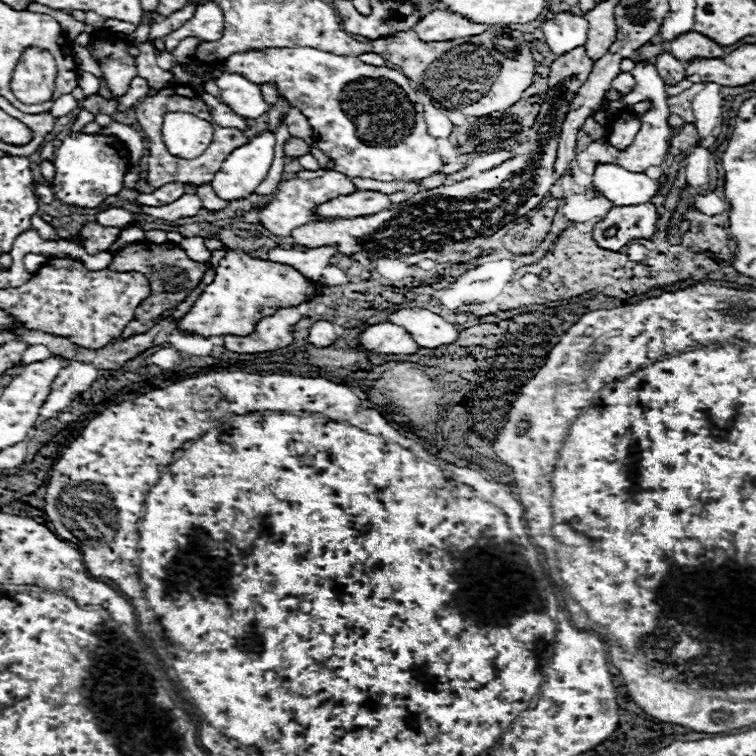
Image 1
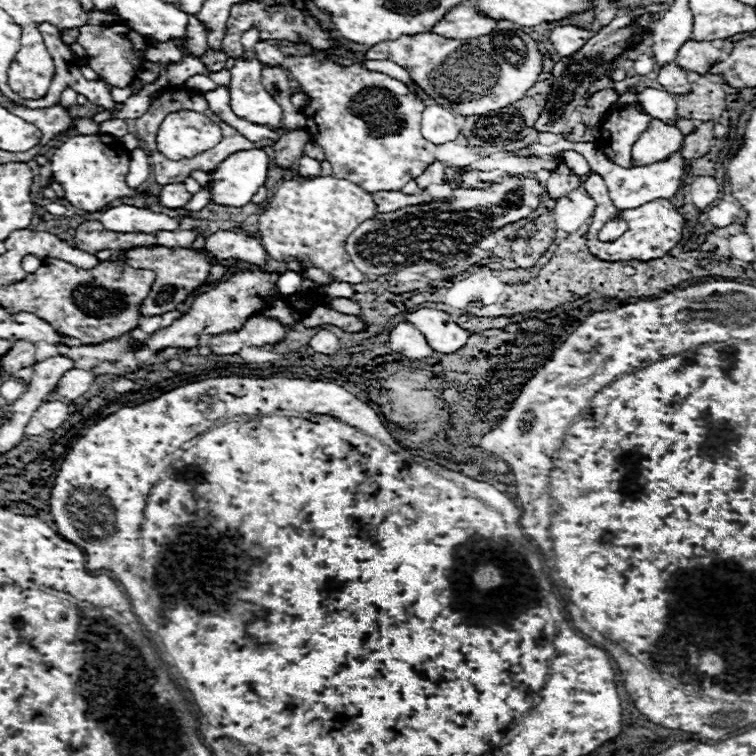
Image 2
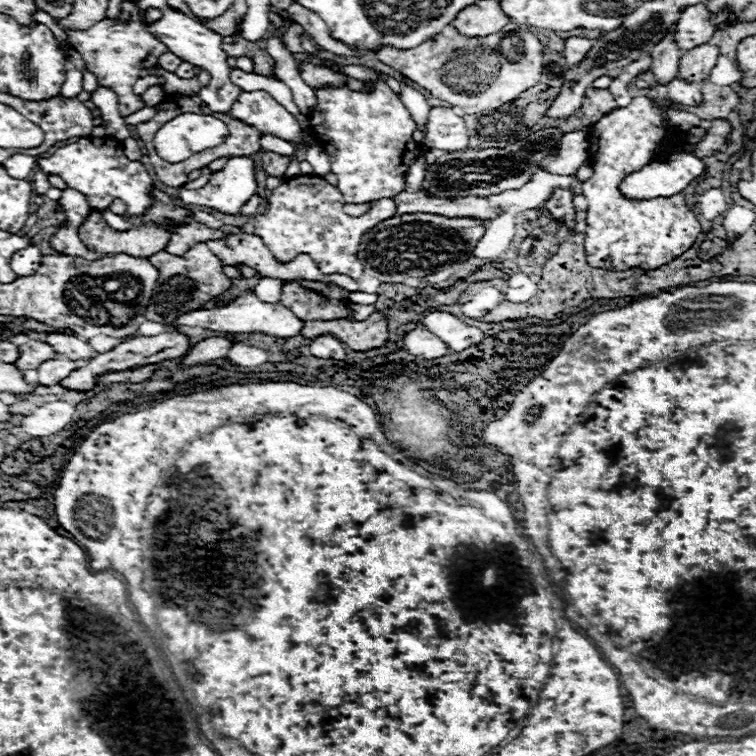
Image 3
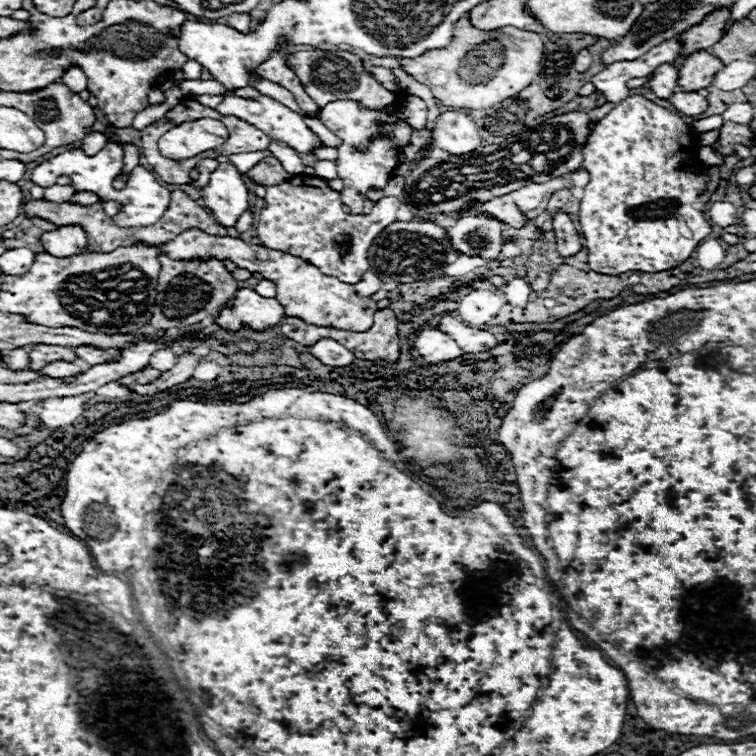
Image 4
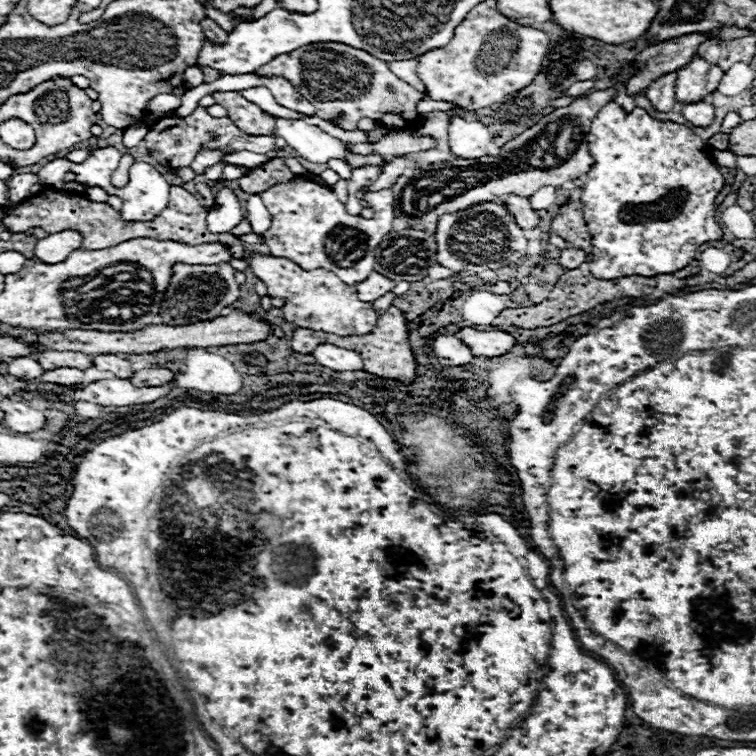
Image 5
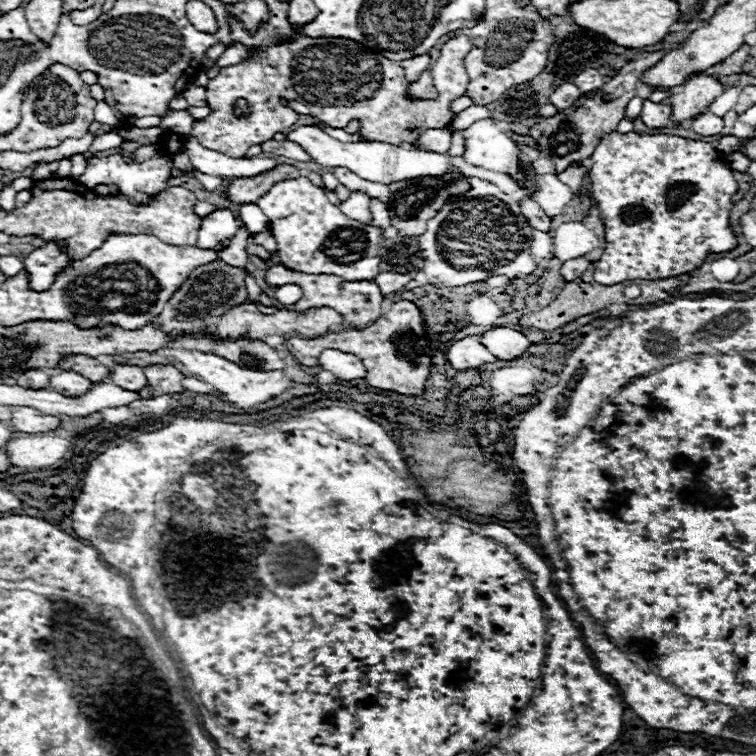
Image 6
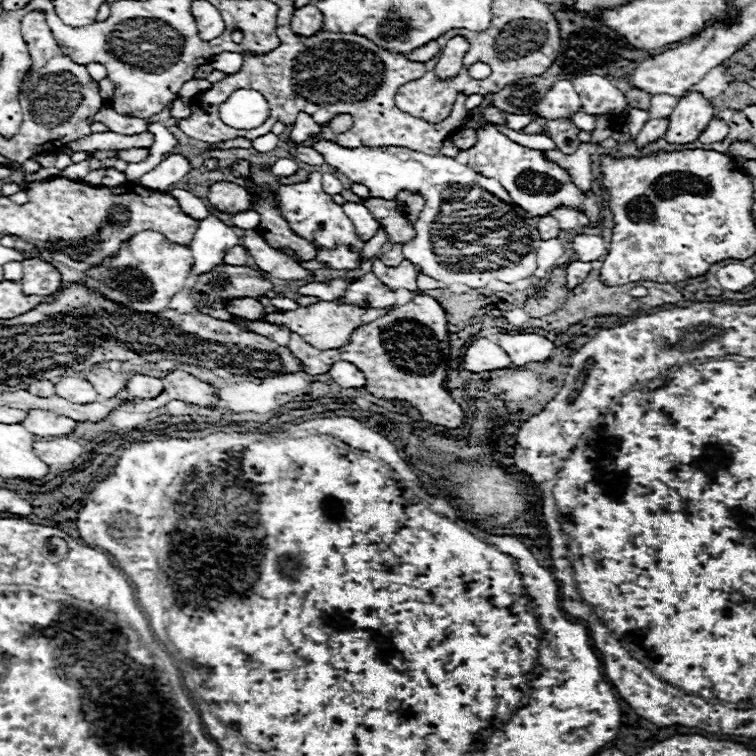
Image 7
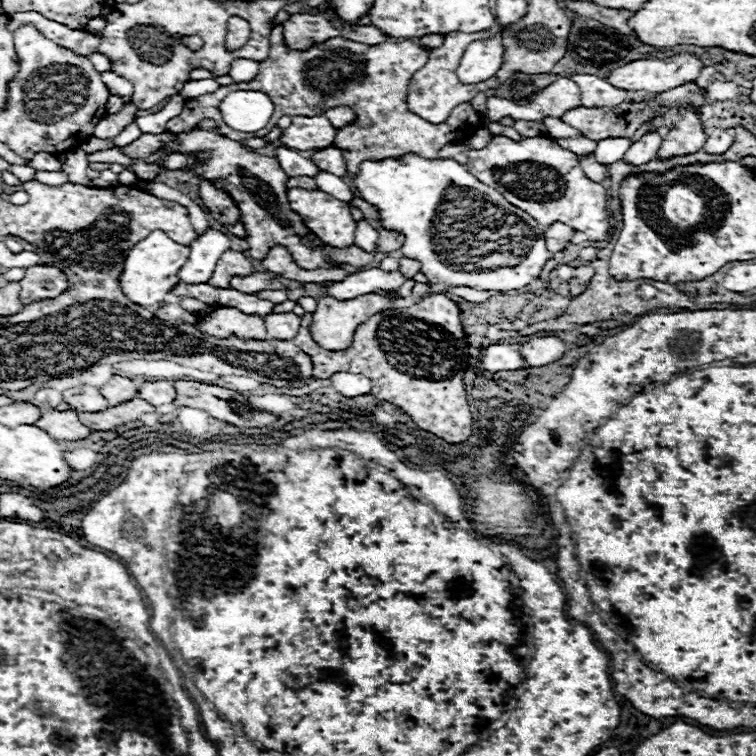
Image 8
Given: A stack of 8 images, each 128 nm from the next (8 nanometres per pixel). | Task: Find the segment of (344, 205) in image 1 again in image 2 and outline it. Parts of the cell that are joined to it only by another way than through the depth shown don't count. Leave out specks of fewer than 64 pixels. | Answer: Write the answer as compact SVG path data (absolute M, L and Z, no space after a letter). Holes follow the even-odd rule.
M374 192L370 196L372 196L374 204L376 204L376 212L378 214L382 214L382 212L394 212L396 208L402 208L402 206L408 206L408 204L422 204L422 202L434 200L428 194L406 196L406 194L400 194L400 192Z

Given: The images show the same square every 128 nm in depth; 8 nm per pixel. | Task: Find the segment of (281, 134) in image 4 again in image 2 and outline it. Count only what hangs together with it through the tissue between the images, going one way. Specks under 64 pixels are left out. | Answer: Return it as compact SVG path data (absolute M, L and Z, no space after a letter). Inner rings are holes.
M252 28L252 30L248 30L248 32L244 32L244 48L246 48L246 56L248 58L252 58L254 56L254 52L252 52L252 48L254 48L254 44L256 42L260 42L260 38L258 38L258 30L256 28ZM236 60L234 68L230 68L230 82L226 86L230 90L230 106L236 116L262 126L280 126L282 108L276 100L264 90L260 78L260 62L252 60Z

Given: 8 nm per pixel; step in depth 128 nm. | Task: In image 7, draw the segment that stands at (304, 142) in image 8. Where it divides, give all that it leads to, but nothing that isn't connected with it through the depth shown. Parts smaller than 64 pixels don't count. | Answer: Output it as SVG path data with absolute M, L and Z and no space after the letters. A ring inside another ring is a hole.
M300 112L298 120L296 120L294 128L292 128L292 134L290 134L294 138L294 142L300 144L300 142L306 142L306 140L310 140L310 138L314 138L318 134L320 134L320 126L312 120L312 116L306 114L306 112Z

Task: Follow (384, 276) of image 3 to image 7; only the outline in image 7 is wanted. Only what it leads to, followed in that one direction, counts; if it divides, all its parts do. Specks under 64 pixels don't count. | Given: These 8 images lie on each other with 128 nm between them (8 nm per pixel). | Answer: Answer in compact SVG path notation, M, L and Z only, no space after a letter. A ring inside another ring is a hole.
M390 244L386 250L382 250L378 254L378 258L388 264L388 266L400 266L404 262L404 254L402 254L404 244Z

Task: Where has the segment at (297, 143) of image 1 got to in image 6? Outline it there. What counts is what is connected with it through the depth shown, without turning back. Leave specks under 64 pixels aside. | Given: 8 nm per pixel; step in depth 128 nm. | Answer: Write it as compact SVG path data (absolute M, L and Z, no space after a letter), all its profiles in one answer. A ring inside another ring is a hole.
M278 164L274 170L268 170L264 174L252 176L252 178L234 178L234 182L228 188L228 198L234 204L248 204L256 202L260 196L264 196L274 184L282 180L294 180L300 176L300 170L290 164Z

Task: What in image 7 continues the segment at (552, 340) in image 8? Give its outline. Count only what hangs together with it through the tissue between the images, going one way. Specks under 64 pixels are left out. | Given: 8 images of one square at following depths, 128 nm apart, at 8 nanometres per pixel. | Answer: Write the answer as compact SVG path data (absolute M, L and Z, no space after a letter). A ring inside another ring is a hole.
M504 332L496 334L496 344L508 352L508 358L516 366L524 366L528 362L544 362L550 358L552 350L556 348L550 340L538 334L524 334L524 332Z

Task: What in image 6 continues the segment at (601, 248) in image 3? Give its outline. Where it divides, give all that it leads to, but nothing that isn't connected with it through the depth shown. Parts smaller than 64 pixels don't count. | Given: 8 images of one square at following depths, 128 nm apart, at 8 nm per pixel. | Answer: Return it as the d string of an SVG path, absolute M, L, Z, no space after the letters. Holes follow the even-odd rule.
M610 132L610 134L604 134L592 154L594 158L594 164L588 172L590 176L590 192L592 192L592 198L600 210L600 218L604 222L604 252L600 256L600 260L596 262L594 266L594 280L600 282L600 284L618 284L618 282L626 282L626 280L658 280L658 278L672 278L672 276L680 276L680 274L686 274L686 272L692 272L696 268L700 268L700 264L706 260L706 256L710 252L726 252L726 250L732 250L736 246L736 236L732 232L732 226L728 222L728 216L730 216L730 208L732 208L732 200L730 196L738 190L738 184L732 176L732 170L726 166L724 162L724 156L708 142L700 142L700 140L690 140L690 138L682 138L682 136L672 136L672 134L638 134L638 132L626 132L626 134L620 134L620 132Z

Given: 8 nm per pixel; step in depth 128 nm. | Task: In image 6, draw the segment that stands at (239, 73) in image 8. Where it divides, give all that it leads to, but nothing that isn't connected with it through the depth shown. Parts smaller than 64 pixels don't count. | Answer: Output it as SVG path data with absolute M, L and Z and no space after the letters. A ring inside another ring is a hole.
M234 42L234 44L224 52L224 56L218 58L216 66L226 68L226 66L232 66L232 64L240 64L240 62L244 62L244 60L248 58L248 54L250 54L250 48L248 48L248 46L240 44L240 42Z

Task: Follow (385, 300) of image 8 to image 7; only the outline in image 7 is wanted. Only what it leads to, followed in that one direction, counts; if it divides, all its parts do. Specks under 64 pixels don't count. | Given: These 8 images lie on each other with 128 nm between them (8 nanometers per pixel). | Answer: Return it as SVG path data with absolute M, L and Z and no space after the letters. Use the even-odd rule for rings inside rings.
M316 302L312 306L306 308L296 308L296 310L288 310L288 312L272 312L266 314L262 318L262 322L270 322L270 324L278 324L284 326L288 332L296 332L300 334L308 344L312 344L318 350L328 350L328 348L340 348L344 344L348 344L350 334L354 328L360 326L360 316L366 310L360 306L350 306L350 304L336 304L336 302Z

